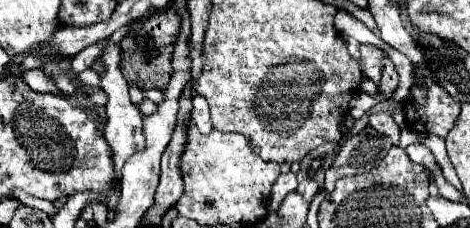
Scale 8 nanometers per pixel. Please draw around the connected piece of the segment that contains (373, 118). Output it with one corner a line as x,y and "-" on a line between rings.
370,113
368,115
368,123
372,127
378,127
382,135
388,135
392,139
392,143
398,145
398,141
400,141
400,127
394,123
394,119
388,113

